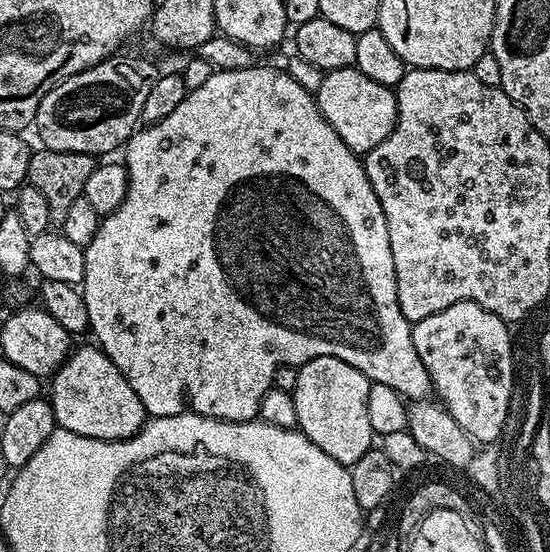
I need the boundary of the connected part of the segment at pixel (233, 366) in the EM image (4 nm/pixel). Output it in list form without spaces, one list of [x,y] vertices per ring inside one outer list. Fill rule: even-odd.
[[[249,66],[242,70],[213,71],[212,76],[207,78],[198,89],[189,91],[188,95],[182,98],[182,102],[178,102],[177,108],[167,118],[162,118],[162,122],[137,127],[123,145],[123,152],[122,163],[128,171],[126,198],[122,198],[122,206],[118,206],[118,210],[114,210],[114,214],[101,219],[98,234],[94,234],[94,242],[90,242],[83,249],[86,270],[84,271],[82,291],[86,302],[86,314],[90,314],[88,326],[91,335],[96,335],[95,343],[114,362],[114,366],[118,366],[118,370],[126,378],[126,382],[130,382],[130,386],[134,386],[134,394],[138,394],[144,411],[149,417],[177,416],[190,411],[195,416],[209,416],[215,420],[229,420],[230,422],[255,420],[260,414],[262,398],[273,387],[272,379],[279,367],[299,366],[314,358],[326,358],[327,356],[342,358],[342,362],[350,362],[350,366],[354,366],[354,370],[362,370],[362,374],[366,374],[366,378],[371,380],[373,385],[394,390],[399,396],[404,397],[405,401],[427,400],[433,395],[434,389],[430,374],[426,370],[422,358],[418,358],[418,350],[414,350],[412,324],[402,314],[402,306],[398,306],[398,282],[394,274],[394,254],[390,250],[390,230],[386,230],[386,214],[382,214],[382,202],[378,202],[378,194],[374,194],[374,186],[370,186],[370,180],[366,178],[363,159],[357,153],[352,152],[350,146],[346,146],[342,142],[342,138],[338,138],[338,134],[334,134],[334,128],[326,122],[326,118],[322,118],[322,114],[318,110],[315,95],[302,90],[302,86],[298,86],[298,82],[294,82],[294,78],[283,67],[255,68],[255,66]]]

